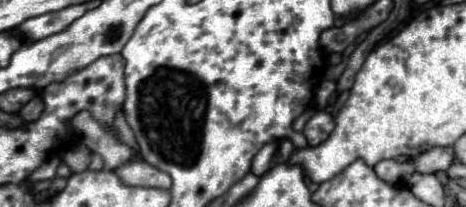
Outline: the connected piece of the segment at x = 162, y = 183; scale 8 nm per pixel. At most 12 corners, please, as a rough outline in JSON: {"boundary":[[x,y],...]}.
{"boundary":[[148,162],[114,170],[128,186],[170,188],[170,176]]}

